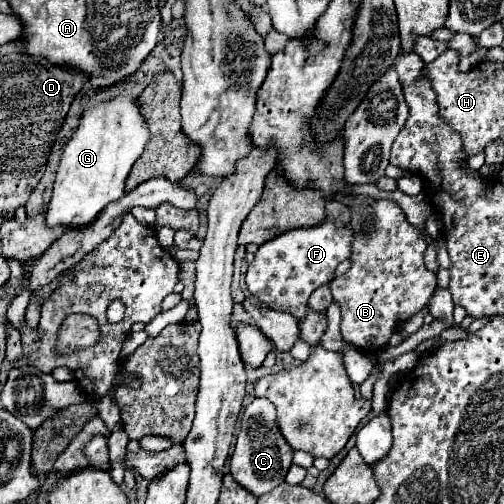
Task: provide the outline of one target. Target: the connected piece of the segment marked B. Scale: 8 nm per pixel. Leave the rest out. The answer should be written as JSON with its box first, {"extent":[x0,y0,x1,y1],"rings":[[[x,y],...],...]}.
{"extent":[330,197,436,351],"rings":[[[362,197],[360,203],[352,205],[350,225],[354,229],[352,267],[346,275],[334,279],[330,289],[342,309],[342,339],[354,347],[376,351],[388,343],[402,321],[426,307],[428,297],[436,289],[436,275],[424,265],[424,237],[406,221],[396,203]]]}

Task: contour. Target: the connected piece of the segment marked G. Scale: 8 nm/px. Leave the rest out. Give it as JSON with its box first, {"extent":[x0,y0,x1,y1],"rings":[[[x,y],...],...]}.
{"extent":[46,93,150,227],"rings":[[[122,93],[122,95],[108,99],[108,101],[90,103],[82,111],[78,127],[76,127],[72,139],[64,147],[64,153],[62,153],[62,159],[58,165],[58,175],[54,181],[52,199],[50,199],[50,205],[46,211],[46,223],[48,225],[62,223],[62,225],[72,225],[72,227],[82,227],[82,225],[92,223],[92,219],[96,219],[96,215],[110,201],[116,201],[116,199],[120,199],[120,195],[124,195],[126,177],[128,177],[134,161],[142,155],[148,139],[150,139],[150,131],[148,131],[146,117],[142,115],[138,97]]]}

